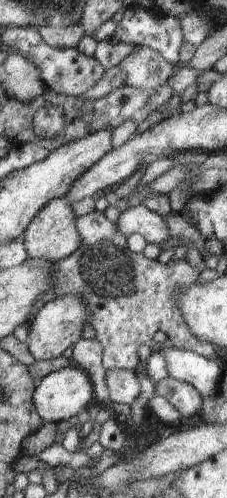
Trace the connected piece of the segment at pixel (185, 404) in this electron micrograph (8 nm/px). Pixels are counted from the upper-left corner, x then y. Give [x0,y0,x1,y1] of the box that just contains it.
[154,376,203,418]

